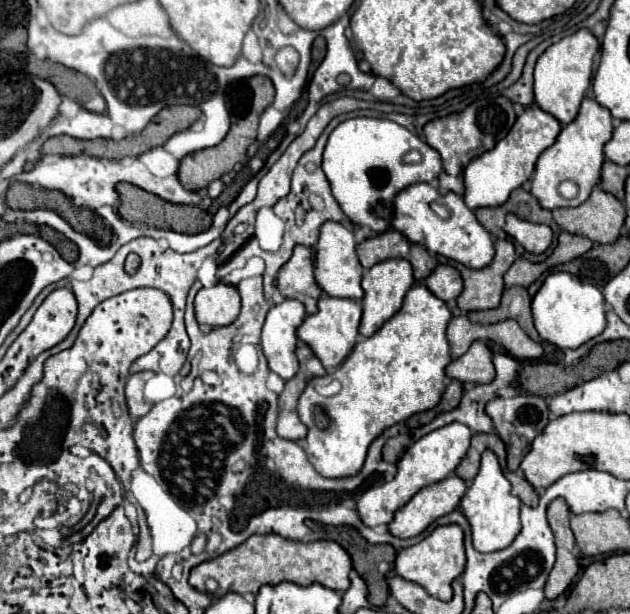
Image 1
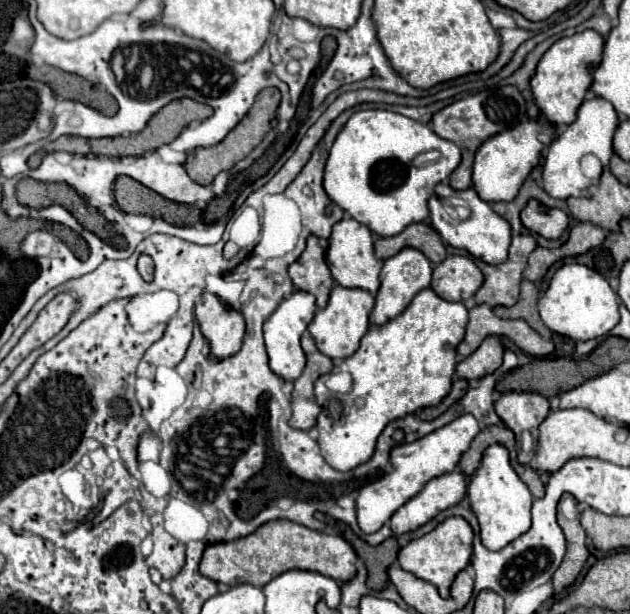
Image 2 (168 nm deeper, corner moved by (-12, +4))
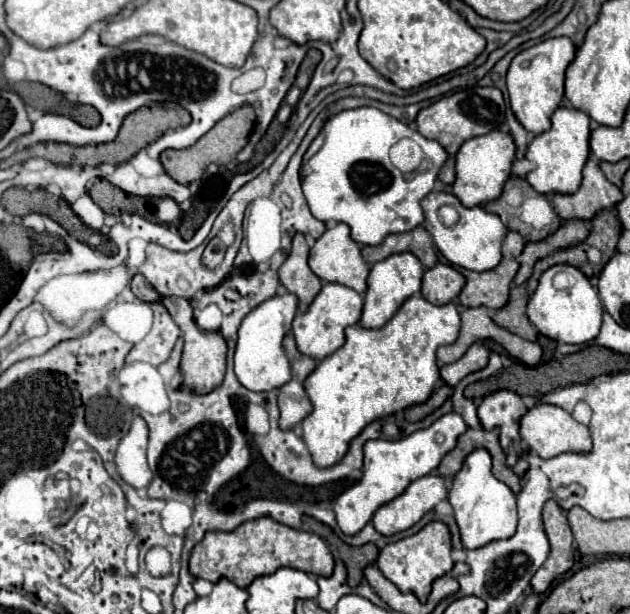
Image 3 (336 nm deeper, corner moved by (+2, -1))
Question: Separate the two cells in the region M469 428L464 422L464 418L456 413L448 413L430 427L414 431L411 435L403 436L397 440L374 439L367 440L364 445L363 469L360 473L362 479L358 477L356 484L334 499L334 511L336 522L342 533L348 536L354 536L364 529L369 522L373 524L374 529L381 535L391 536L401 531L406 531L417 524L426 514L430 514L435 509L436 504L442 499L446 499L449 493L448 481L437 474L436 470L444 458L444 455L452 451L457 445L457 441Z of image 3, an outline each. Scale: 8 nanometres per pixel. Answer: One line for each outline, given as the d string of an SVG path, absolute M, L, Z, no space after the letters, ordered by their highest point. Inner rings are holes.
M448 413L430 427L414 431L406 437L403 436L397 440L385 438L367 440L363 448L364 466L360 473L360 475L364 474L362 479L358 477L355 485L344 490L334 499L333 510L342 533L348 536L356 535L371 522L373 512L377 511L381 504L396 499L413 480L435 472L444 455L456 447L460 435L468 429L462 416Z
M432 472L413 480L396 499L381 504L373 512L371 523L381 535L391 536L406 531L417 524L436 504L446 499L449 493L448 481Z

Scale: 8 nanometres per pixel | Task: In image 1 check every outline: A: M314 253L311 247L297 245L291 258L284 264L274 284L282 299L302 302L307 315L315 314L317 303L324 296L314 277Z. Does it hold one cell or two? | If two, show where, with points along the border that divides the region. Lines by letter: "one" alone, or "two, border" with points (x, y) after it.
A: one

